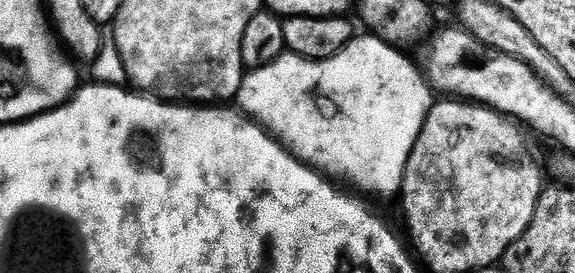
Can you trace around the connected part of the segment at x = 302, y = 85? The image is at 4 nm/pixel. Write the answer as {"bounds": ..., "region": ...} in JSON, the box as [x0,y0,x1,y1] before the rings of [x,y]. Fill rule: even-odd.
{"bounds":[243,34,434,189],"region":[[[363,34],[357,35],[341,52],[325,60],[312,60],[288,50],[253,67],[245,75],[243,96],[245,109],[253,108],[256,112],[265,112],[272,120],[280,119],[312,148],[330,154],[344,152],[346,163],[364,172],[373,172],[386,187],[396,189],[403,185],[410,150],[414,150],[414,142],[434,103],[434,89],[417,61],[415,64],[410,57],[403,56],[394,45]]]}

